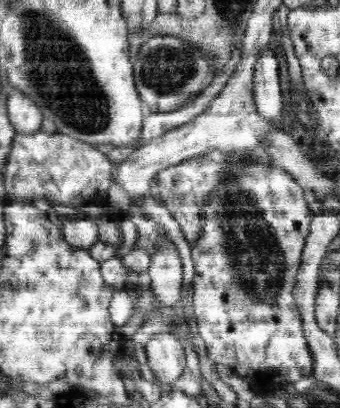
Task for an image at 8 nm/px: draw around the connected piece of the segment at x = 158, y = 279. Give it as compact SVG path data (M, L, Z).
M166 230L161 233L158 242L158 253L151 257L147 269L151 278L151 290L163 306L176 306L184 292L183 263L180 253L167 236Z

